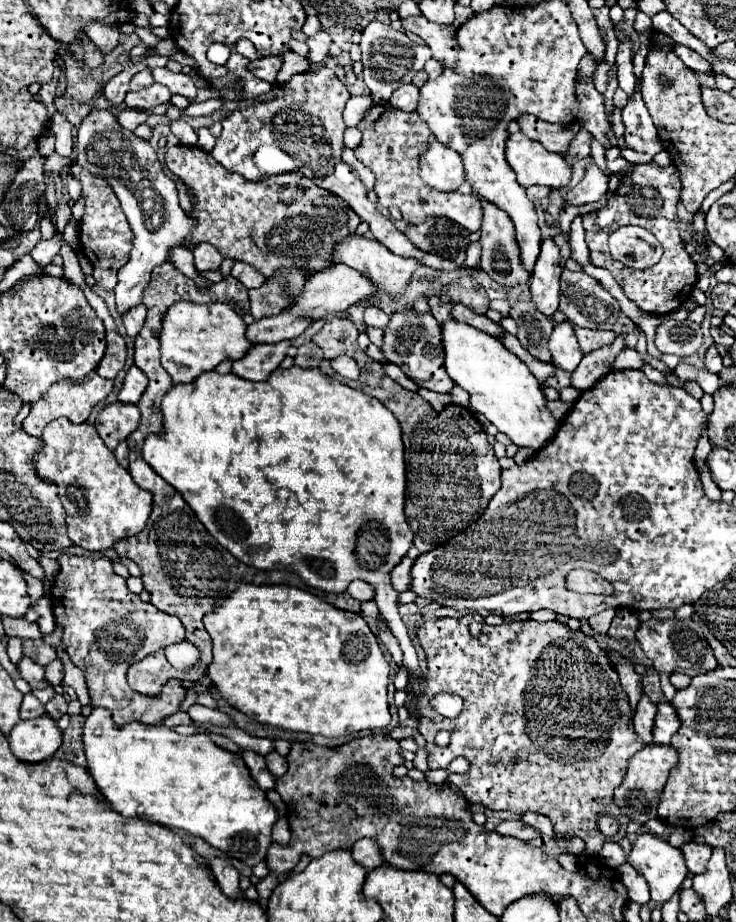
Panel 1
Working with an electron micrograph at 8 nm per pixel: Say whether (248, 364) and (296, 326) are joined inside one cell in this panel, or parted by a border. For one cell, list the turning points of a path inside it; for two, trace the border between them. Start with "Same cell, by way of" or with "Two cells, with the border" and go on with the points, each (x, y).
Two cells, with the border (251, 345), (256, 345), (259, 343), (273, 344), (276, 342), (283, 342), (286, 340), (291, 341)

